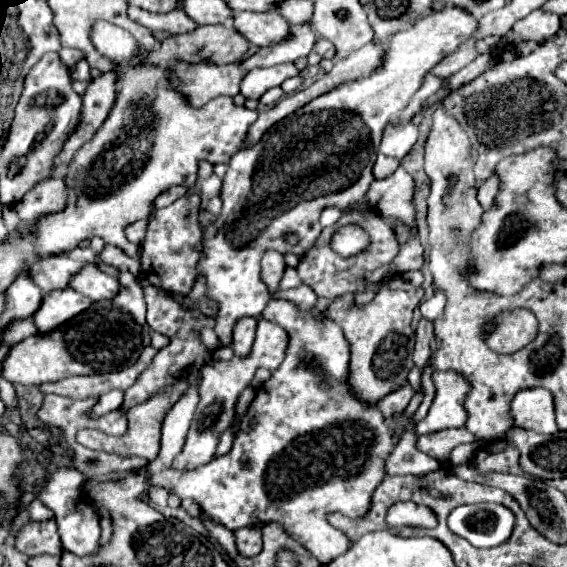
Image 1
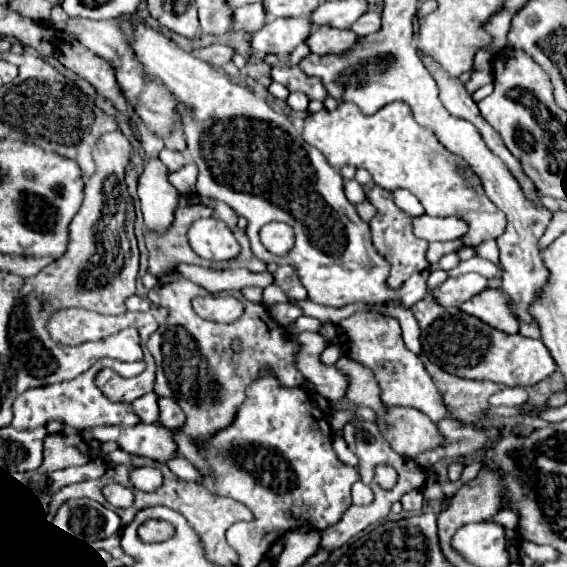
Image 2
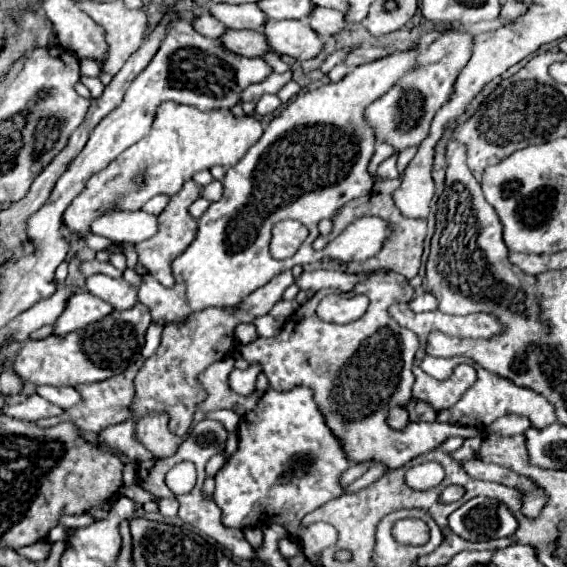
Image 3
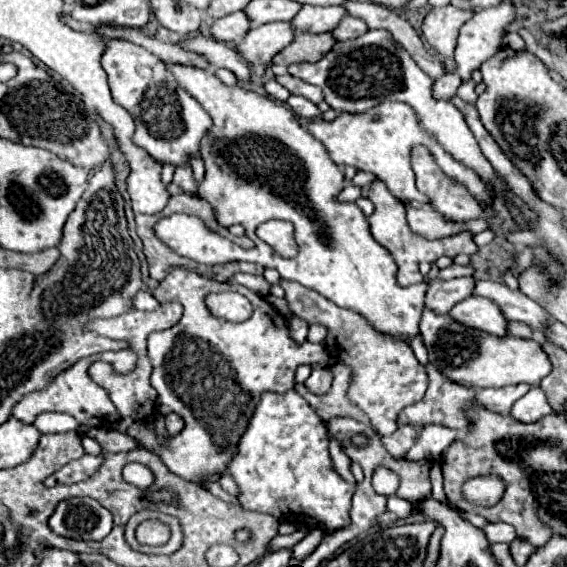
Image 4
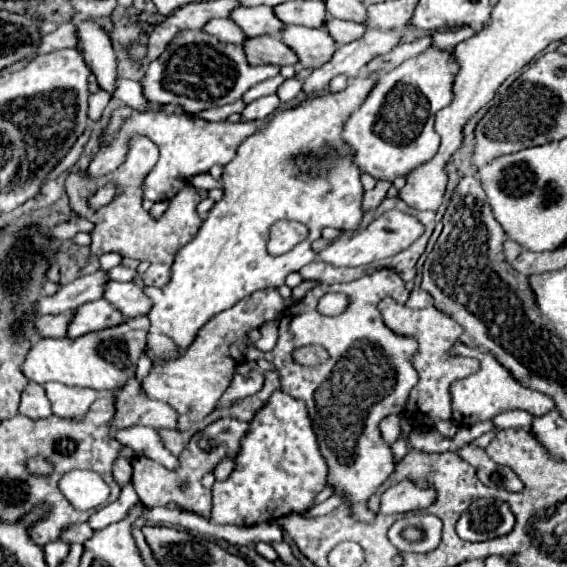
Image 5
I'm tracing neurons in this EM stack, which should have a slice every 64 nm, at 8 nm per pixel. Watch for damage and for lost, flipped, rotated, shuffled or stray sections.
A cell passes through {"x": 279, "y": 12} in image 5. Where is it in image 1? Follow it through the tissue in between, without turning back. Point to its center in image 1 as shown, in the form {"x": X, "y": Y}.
{"x": 245, "y": 0}

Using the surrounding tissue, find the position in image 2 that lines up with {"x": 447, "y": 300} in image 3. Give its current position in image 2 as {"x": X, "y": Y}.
{"x": 119, "y": 300}

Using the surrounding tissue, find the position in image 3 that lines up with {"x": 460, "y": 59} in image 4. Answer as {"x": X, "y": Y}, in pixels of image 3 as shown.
{"x": 106, "y": 59}

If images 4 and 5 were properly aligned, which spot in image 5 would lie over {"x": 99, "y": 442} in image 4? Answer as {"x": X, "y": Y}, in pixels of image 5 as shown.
{"x": 467, "y": 442}

